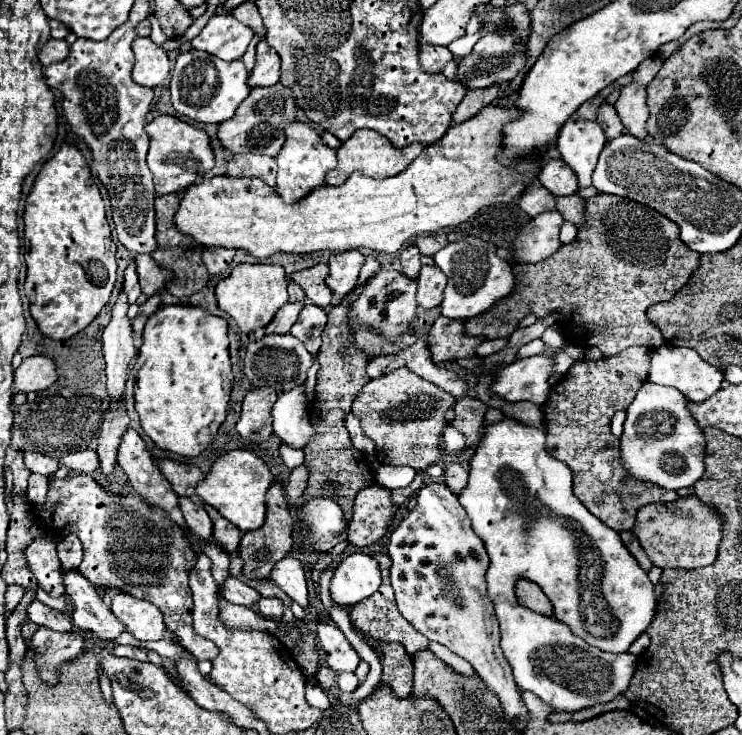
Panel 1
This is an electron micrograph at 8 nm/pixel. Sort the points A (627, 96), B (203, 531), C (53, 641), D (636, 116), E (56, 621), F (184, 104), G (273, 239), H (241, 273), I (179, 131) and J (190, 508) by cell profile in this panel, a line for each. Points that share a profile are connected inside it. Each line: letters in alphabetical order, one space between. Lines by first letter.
A D
B J
C
E
F
G
H
I

